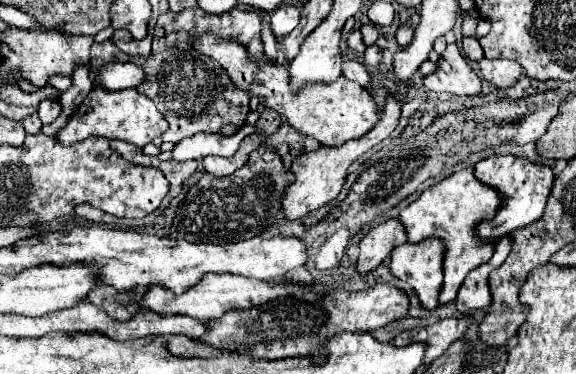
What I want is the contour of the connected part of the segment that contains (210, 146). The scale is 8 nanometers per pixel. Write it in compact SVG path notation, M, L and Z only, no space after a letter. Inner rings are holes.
M244 124L242 128L238 128L236 134L224 136L224 134L204 134L198 132L196 136L188 138L188 140L180 140L180 144L174 146L172 150L172 158L176 162L186 162L186 160L202 160L206 156L232 156L242 140L252 134L255 127Z

